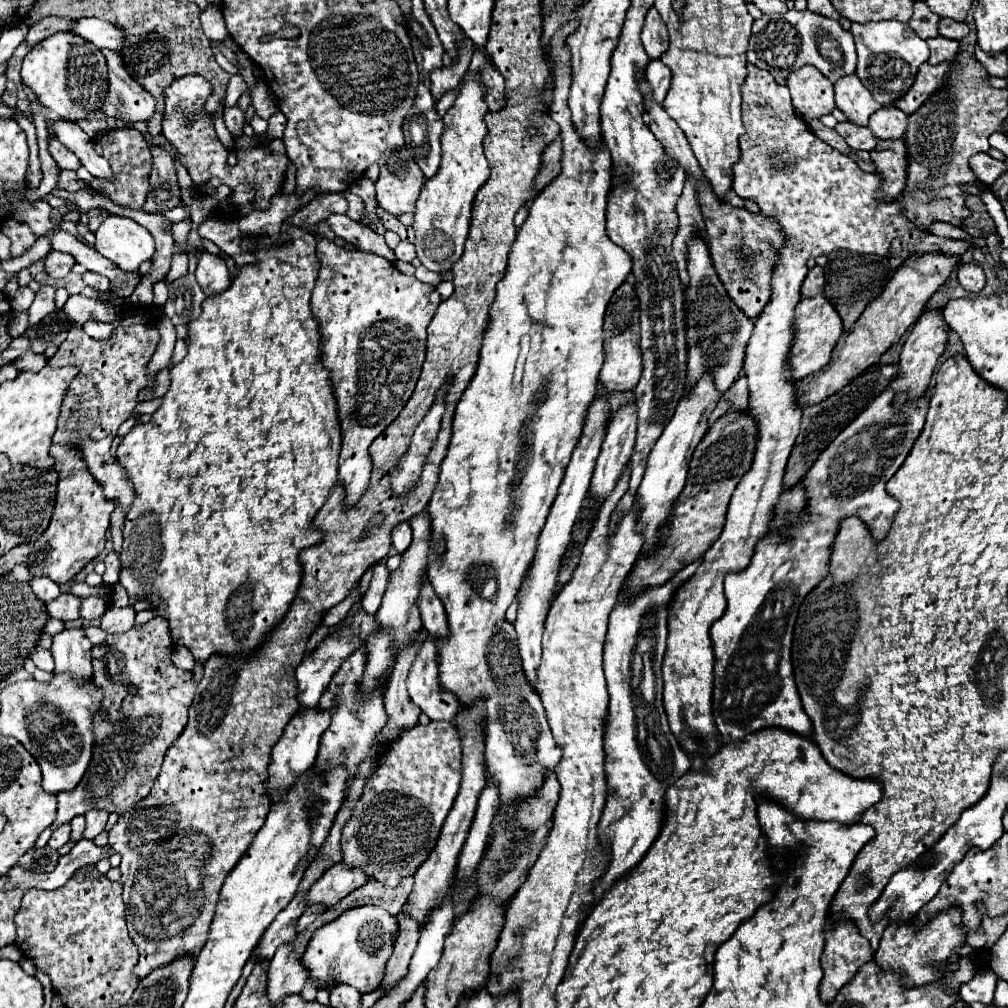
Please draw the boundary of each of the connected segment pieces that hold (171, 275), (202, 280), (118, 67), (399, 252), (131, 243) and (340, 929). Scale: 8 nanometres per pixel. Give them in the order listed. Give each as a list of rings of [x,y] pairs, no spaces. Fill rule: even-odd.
[[[175,248],[175,252],[173,252],[173,266],[169,268],[169,272],[165,276],[165,284],[169,286],[171,282],[175,282],[177,278],[181,278],[185,274],[187,274],[187,254],[179,252],[179,248]]]
[[[207,250],[197,252],[195,278],[207,296],[219,294],[219,290],[225,290],[229,286],[231,280],[229,280],[229,270],[225,266],[227,264],[221,256],[215,256]]]
[[[101,50],[109,68],[109,94],[103,104],[107,116],[119,120],[149,120],[155,112],[155,98],[143,90],[123,68],[121,56],[115,50]]]
[[[401,240],[397,246],[395,246],[395,258],[397,260],[405,260],[405,262],[411,262],[413,258],[415,258],[415,248],[413,248],[413,244],[409,244],[409,242],[405,242],[405,240]]]
[[[109,214],[95,232],[95,238],[95,250],[127,272],[139,270],[141,262],[151,260],[155,254],[149,230],[131,218]]]
[[[381,906],[349,908],[333,922],[315,930],[303,954],[303,964],[309,968],[311,978],[323,988],[325,984],[331,986],[337,982],[347,982],[359,992],[373,992],[383,978],[387,958],[391,956],[391,946],[395,944],[395,934],[399,934],[399,922]]]

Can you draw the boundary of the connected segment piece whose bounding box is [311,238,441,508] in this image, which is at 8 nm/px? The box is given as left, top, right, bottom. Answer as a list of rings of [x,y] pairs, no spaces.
[[[319,238],[317,258],[321,262],[319,276],[311,294],[311,310],[321,332],[321,364],[329,370],[333,396],[337,400],[337,414],[341,424],[341,456],[339,482],[345,488],[343,506],[351,508],[365,494],[371,478],[369,444],[399,416],[411,398],[425,360],[427,326],[441,302],[435,286],[419,282],[415,276],[401,274],[391,262],[361,250],[347,250],[335,246],[331,240]]]

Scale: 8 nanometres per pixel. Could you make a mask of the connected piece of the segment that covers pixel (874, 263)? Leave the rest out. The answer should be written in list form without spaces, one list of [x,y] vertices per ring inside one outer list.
[[[837,250],[829,254],[829,262],[825,266],[825,278],[827,278],[827,286],[823,294],[841,314],[845,330],[849,330],[855,324],[855,320],[861,316],[865,306],[871,302],[871,298],[877,298],[883,292],[889,280],[889,260],[881,256]]]

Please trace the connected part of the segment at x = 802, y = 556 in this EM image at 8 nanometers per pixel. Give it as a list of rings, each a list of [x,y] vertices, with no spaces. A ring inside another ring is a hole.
[[[887,388],[875,402],[847,426],[833,442],[823,450],[823,454],[817,458],[813,468],[807,472],[807,478],[803,480],[807,484],[807,514],[803,514],[791,530],[793,542],[785,542],[783,538],[765,536],[755,546],[755,556],[751,564],[739,572],[739,574],[727,574],[725,578],[725,596],[727,596],[727,608],[725,614],[711,626],[711,640],[715,648],[715,690],[713,690],[713,716],[719,734],[723,736],[723,744],[741,740],[747,732],[757,732],[761,728],[777,726],[799,734],[813,734],[811,720],[807,718],[801,698],[795,688],[793,680],[793,666],[791,666],[791,638],[793,638],[793,626],[797,618],[797,610],[807,596],[825,576],[829,566],[829,554],[833,540],[839,530],[839,522],[847,516],[859,516],[873,532],[875,538],[883,538],[887,534],[887,528],[891,526],[891,520],[899,508],[899,502],[891,498],[885,490],[887,480],[899,470],[905,456],[909,454],[915,438],[923,430],[925,424],[925,412],[927,412],[927,398],[921,398],[913,406],[903,406],[901,410],[891,408],[893,392]],[[781,564],[791,564],[791,570],[781,578],[773,580],[775,568]]]

